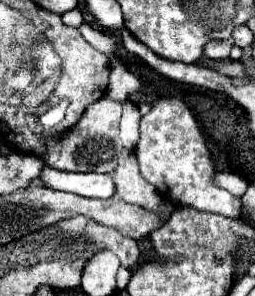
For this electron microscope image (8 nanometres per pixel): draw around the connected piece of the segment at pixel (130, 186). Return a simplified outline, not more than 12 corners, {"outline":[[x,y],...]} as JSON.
{"outline":[[133,149],[121,151],[117,195],[157,211],[157,189],[141,177]]}

